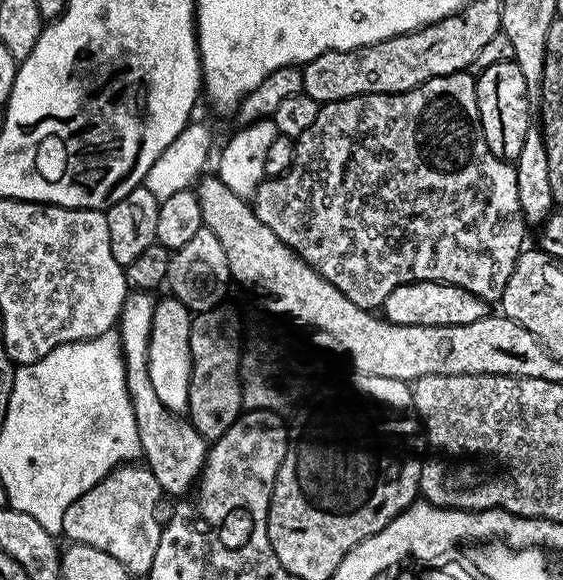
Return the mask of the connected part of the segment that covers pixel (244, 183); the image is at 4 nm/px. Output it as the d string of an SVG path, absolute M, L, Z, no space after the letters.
M286 66L271 72L253 92L247 94L240 102L239 116L242 116L247 122L253 120L256 122L241 127L224 144L223 151L219 154L219 170L217 169L217 176L232 192L237 192L237 196L250 199L254 195L255 189L265 180L263 173L265 156L269 153L269 147L273 144L273 140L277 140L281 136L278 128L275 127L274 117L271 115L274 115L277 106L281 104L281 100L300 93L302 89L302 71L295 66Z

